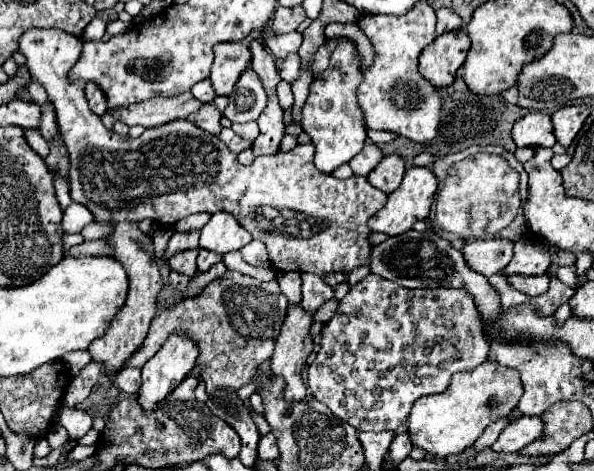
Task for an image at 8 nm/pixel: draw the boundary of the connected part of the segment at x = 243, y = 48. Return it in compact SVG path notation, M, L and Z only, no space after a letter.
M266 25L251 32L243 42L221 42L213 48L215 62L211 66L211 84L217 96L229 96L241 72L249 64L249 42L262 36Z

